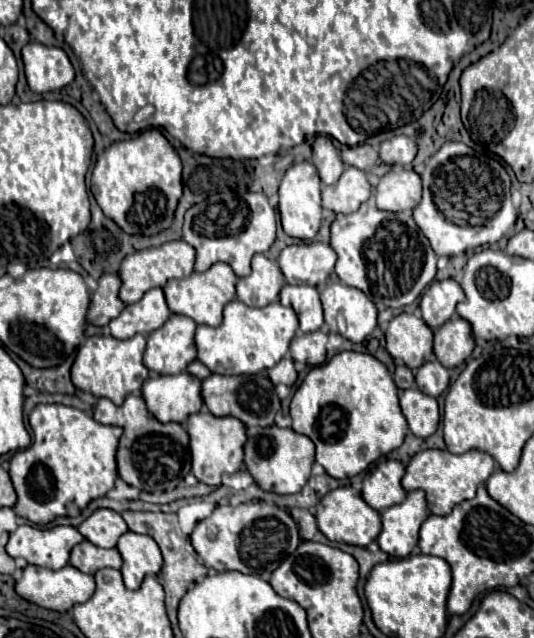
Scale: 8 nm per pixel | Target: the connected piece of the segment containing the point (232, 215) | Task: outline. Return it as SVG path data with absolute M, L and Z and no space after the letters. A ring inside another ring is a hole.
M220 192L194 204L184 214L182 238L196 250L194 270L204 272L214 262L226 262L236 276L250 274L250 260L254 254L264 254L276 238L277 208L268 204L264 194Z

